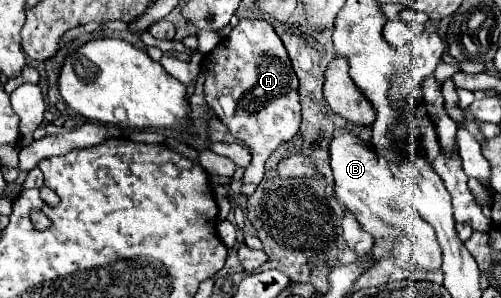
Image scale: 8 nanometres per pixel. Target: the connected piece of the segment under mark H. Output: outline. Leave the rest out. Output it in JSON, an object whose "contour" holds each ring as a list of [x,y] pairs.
{"contour":[[[240,19],[240,23],[222,39],[208,55],[202,59],[202,69],[206,75],[204,81],[204,101],[214,109],[218,119],[230,129],[234,139],[250,149],[254,161],[246,167],[244,183],[260,183],[264,175],[264,163],[270,153],[288,143],[300,127],[300,101],[298,101],[298,79],[288,61],[288,53],[276,35],[274,27],[264,19]]]}

